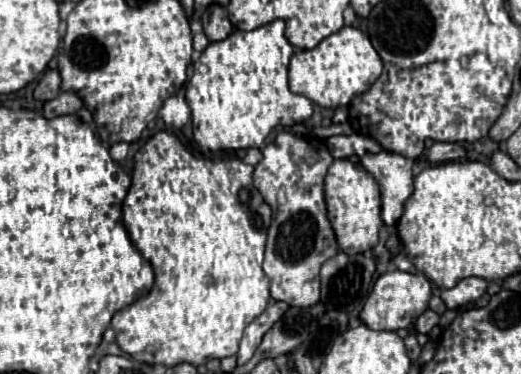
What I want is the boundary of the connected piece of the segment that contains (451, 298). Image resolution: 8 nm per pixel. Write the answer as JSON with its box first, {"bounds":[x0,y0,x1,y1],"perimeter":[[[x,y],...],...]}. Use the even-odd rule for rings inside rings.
{"bounds":[441,277,489,309],"perimeter":[[[467,277],[463,281],[459,281],[453,289],[445,289],[441,291],[441,299],[445,301],[445,305],[449,309],[473,303],[475,299],[479,299],[489,287],[489,281],[481,279],[481,277]]]}

